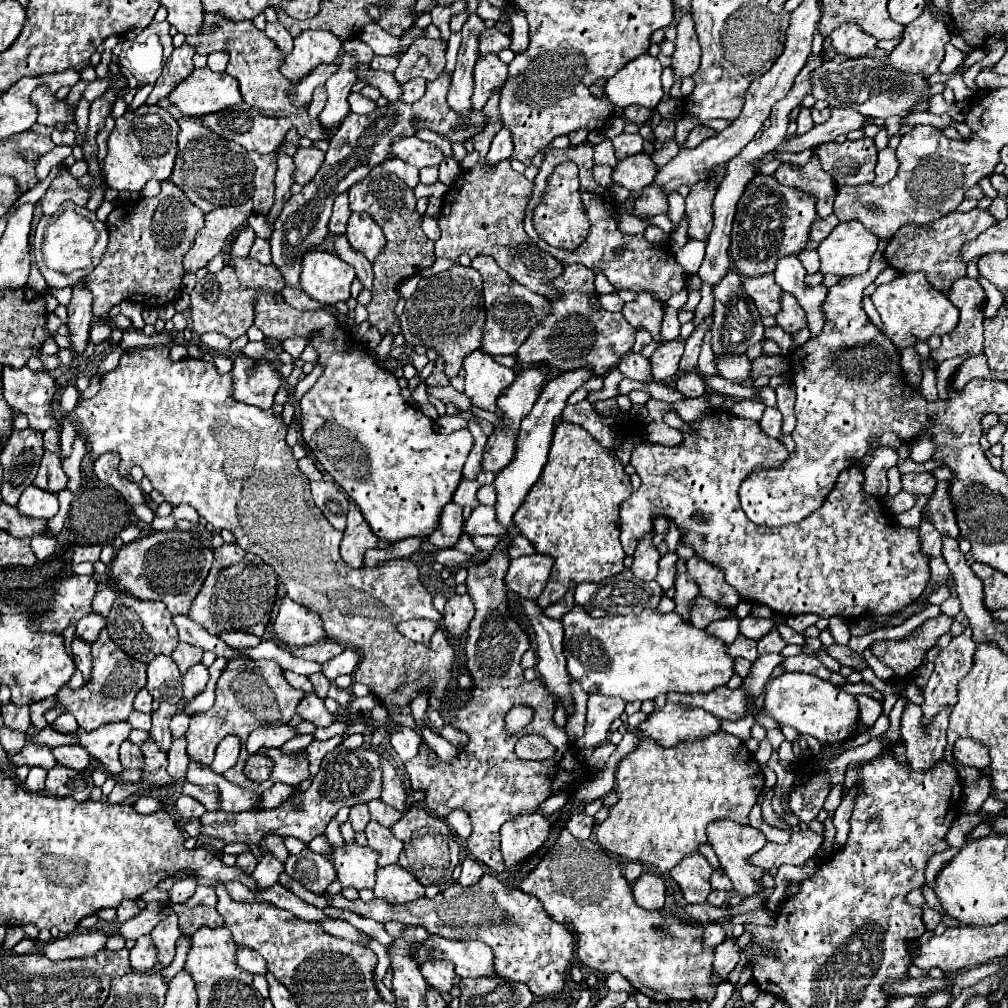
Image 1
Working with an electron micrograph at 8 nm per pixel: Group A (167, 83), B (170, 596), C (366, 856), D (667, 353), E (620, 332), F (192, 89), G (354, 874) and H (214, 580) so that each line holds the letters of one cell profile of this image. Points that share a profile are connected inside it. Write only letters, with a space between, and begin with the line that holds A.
A
B
C G
D
E
F
H

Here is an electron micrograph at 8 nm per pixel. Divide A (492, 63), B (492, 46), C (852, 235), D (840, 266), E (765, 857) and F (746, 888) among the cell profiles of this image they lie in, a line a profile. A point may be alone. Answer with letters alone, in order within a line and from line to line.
A
B
C D
E
F

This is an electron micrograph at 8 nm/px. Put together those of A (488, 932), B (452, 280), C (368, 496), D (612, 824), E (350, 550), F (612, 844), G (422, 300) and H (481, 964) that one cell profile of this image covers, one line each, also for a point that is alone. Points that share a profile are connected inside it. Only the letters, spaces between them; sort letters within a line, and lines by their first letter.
A
B G
C
D F
E
H

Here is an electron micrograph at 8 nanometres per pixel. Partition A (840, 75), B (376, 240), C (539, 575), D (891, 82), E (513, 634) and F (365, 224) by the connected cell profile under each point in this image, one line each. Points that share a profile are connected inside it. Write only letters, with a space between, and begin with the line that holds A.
A D
B F
C
E

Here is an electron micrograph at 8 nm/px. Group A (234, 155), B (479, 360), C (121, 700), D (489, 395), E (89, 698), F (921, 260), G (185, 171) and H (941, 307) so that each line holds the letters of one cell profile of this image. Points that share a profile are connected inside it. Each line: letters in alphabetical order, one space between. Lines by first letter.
A G
B D
C E
F
H

